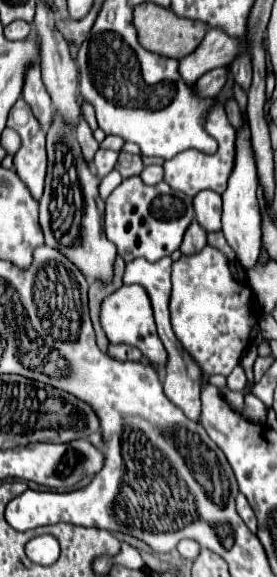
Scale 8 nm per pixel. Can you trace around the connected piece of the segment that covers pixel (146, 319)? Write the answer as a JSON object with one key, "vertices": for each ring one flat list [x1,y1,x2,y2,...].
{"vertices":[[123,285,109,295,101,305,101,325,111,343,127,343,141,349,141,353,159,367,165,367,165,347,157,337,151,299,141,285]]}

